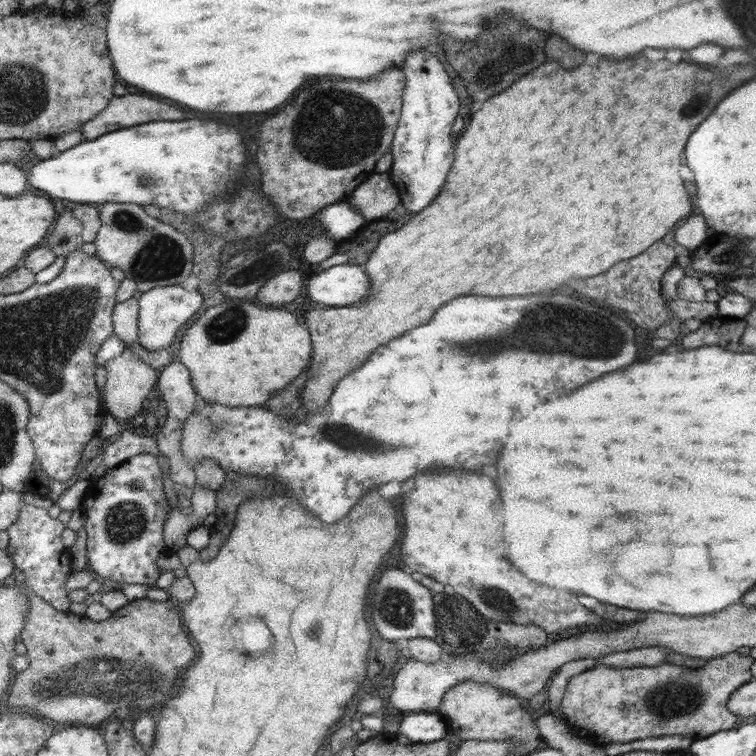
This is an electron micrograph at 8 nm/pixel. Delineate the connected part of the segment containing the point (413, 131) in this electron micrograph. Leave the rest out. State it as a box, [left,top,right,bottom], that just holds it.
[389,50,460,214]

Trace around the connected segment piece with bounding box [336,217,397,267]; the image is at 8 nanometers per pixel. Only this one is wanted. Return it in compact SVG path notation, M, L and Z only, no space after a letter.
M387 217L376 221L367 221L354 236L346 238L346 242L338 244L339 241L336 241L336 252L346 254L348 264L365 266L370 254L378 246L380 238L396 229L394 218Z

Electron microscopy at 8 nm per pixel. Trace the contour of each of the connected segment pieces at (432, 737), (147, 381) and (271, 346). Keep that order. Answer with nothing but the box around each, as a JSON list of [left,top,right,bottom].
[[397,712,450,743],[104,347,154,421],[178,300,313,406]]

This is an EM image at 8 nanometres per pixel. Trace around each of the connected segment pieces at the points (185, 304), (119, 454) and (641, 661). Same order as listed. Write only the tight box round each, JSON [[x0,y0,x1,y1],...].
[[138,285,202,351],[92,431,162,478],[599,646,670,668]]

